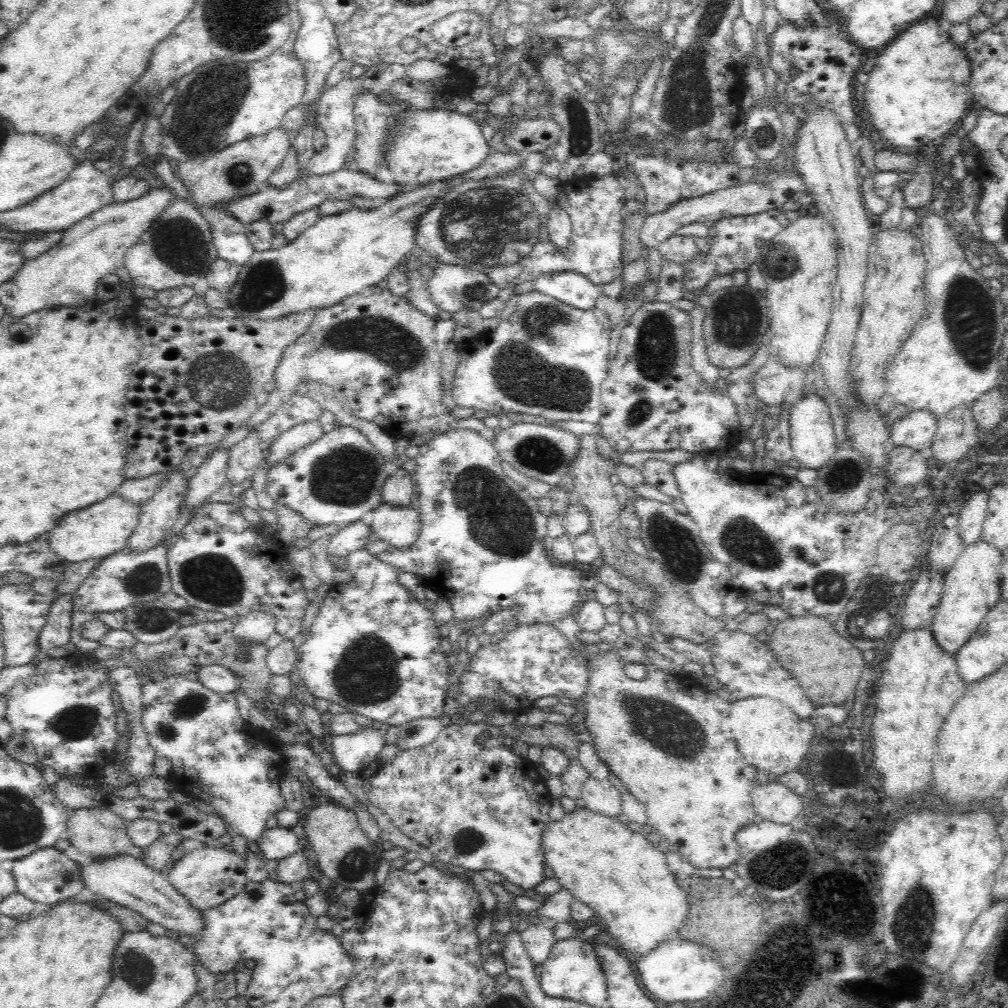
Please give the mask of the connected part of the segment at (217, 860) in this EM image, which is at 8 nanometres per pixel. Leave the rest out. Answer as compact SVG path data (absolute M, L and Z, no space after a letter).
M206 844L175 860L166 871L167 879L199 911L218 908L244 892L249 880L244 870L245 858L235 851L227 851L219 845Z

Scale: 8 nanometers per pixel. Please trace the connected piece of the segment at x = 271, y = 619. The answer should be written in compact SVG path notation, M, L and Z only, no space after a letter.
M264 610L248 611L233 627L233 637L246 642L266 643L276 632L276 615Z

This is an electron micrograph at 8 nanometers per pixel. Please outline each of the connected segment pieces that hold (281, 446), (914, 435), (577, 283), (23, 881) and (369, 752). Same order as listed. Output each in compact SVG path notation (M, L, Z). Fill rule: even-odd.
M318 420L292 426L290 430L282 432L274 439L269 456L269 465L277 463L278 460L282 460L282 457L296 449L304 448L316 442L322 438L323 434L324 431Z
M914 410L904 417L890 422L888 429L894 446L914 450L931 448L937 431L937 417L926 410Z
M554 272L538 276L533 282L536 291L578 310L596 308L601 285L592 284L576 272Z
M53 846L39 848L28 856L23 856L22 859L14 860L8 866L14 877L17 892L35 904L55 905L62 899L73 897L82 892L83 889L83 882L76 862L68 859L64 853L54 849Z
M374 721L373 728L360 728L360 732L332 735L327 738L327 748L334 762L343 772L361 774L372 762L379 760L378 753L386 745L384 734L389 725Z

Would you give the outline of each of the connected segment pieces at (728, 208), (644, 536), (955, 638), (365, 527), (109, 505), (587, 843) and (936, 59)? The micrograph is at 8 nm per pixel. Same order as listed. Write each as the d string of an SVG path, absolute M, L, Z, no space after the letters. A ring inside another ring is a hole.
M793 145L788 152L789 165L785 175L777 175L772 172L766 179L762 171L758 169L756 178L752 182L748 182L748 184L734 186L734 188L726 190L716 190L716 192L700 196L700 198L688 198L688 200L682 200L682 202L674 204L666 212L660 212L660 214L654 214L654 216L646 216L644 224L639 228L638 237L641 242L641 248L660 250L663 244L670 237L674 236L679 228L688 226L688 224L694 224L694 222L706 222L707 220L717 222L718 220L722 220L722 218L730 218L730 216L752 216L761 212L782 209L786 202L795 203L802 196L806 196L807 192L805 192L805 186L801 183L799 174L796 174L794 171L792 158L794 158ZM764 180L766 187L761 183Z
M642 496L634 498L634 515L638 518L640 543L648 553L648 559L662 567L664 578L681 588L688 600L704 611L710 618L719 620L725 630L735 632L737 624L724 614L724 598L734 590L729 569L710 553L699 536L699 527L689 514L677 512L671 503L647 500Z
M979 539L965 547L954 566L944 575L942 600L930 629L934 641L948 656L955 656L982 624L990 608L998 604L1001 564L1002 554Z
M366 519L346 525L330 540L327 546L329 558L342 564L352 552L362 548L368 540L370 529L371 526Z
M114 492L106 500L62 518L58 526L48 534L48 544L54 553L60 556L62 562L78 563L110 557L126 551L140 514L141 506L127 502L118 492Z
M584 806L580 808L576 807L572 812L564 813L564 816L559 820L551 820L551 823L548 824L545 829L542 829L541 849L545 865L552 869L553 877L558 881L561 888L569 891L574 900L578 900L578 902L586 904L588 908L591 908L596 922L602 926L602 930L608 930L608 934L610 934L624 950L630 950L630 952L634 952L634 954L646 954L646 952L650 952L650 950L652 950L658 942L662 942L664 938L674 938L674 936L670 936L670 934L674 934L674 930L678 930L681 925L680 922L685 919L688 910L688 908L686 908L686 895L682 892L682 889L678 888L673 873L669 871L669 868L666 868L664 847L652 846L652 844L646 840L646 836L632 832L629 827L618 821L616 817L588 810Z
M936 18L912 24L904 33L884 48L874 66L867 72L868 81L864 84L864 110L868 114L868 124L876 130L880 140L894 146L917 148L930 144L932 140L950 132L956 122L965 118L971 108L972 96L969 92L970 63L965 49L957 48L944 34Z

